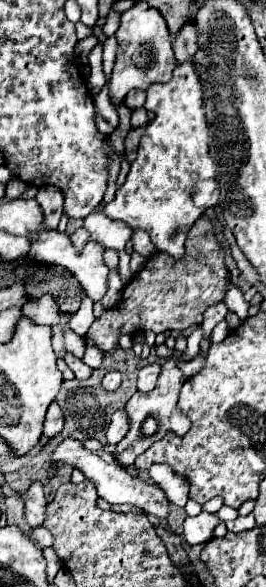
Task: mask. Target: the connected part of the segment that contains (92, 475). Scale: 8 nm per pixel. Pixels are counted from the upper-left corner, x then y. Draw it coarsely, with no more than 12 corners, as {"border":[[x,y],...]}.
{"border":[[65,439],[55,465],[81,469],[111,505],[129,503],[167,519],[169,499],[107,451]]}

